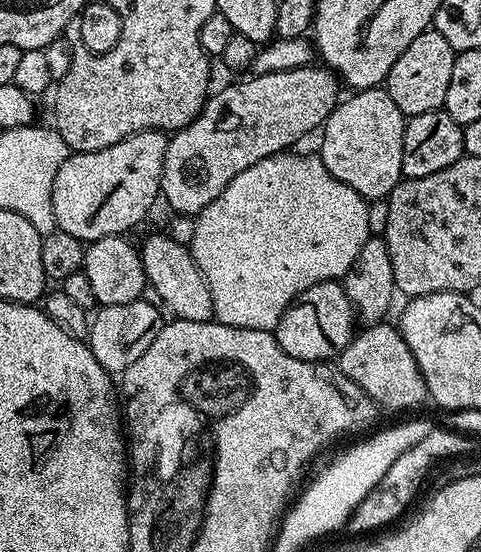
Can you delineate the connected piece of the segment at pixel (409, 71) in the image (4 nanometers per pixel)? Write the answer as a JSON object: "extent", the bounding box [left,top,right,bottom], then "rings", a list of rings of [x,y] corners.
{"extent":[383,30,455,118],"rings":[[[430,30],[419,34],[419,38],[415,38],[415,42],[411,42],[411,46],[407,46],[407,50],[395,58],[383,87],[391,94],[391,102],[395,102],[395,106],[399,106],[407,118],[435,112],[445,107],[451,66],[455,66],[453,47],[447,43],[447,38],[443,38],[443,34]]]}

